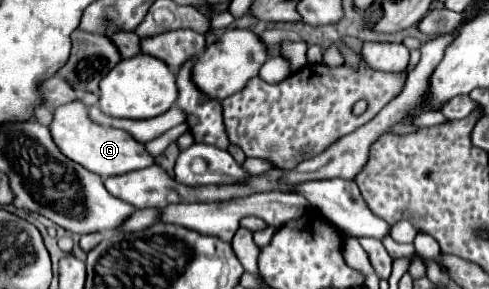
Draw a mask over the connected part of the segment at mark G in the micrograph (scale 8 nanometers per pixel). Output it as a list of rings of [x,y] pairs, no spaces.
[[[81,101],[61,105],[53,111],[51,135],[53,135],[53,141],[57,143],[59,151],[65,157],[73,159],[75,163],[85,167],[87,171],[101,175],[103,179],[107,179],[111,175],[121,175],[121,173],[145,169],[145,167],[151,167],[155,163],[155,159],[147,153],[145,145],[139,143],[135,137],[131,137],[127,131],[111,129],[111,127],[103,127],[103,125],[93,123],[89,119],[87,107]]]

